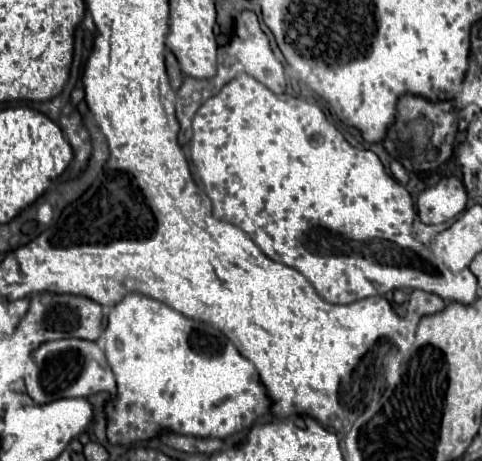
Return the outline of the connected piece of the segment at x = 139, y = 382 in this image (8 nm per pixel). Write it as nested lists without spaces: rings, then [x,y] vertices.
[[[129,293],[111,309],[105,327],[105,355],[117,379],[117,397],[107,405],[107,439],[111,445],[151,439],[161,429],[193,437],[225,439],[235,431],[251,427],[271,405],[259,383],[255,365],[241,357],[221,331],[203,321],[193,321],[147,295]]]

